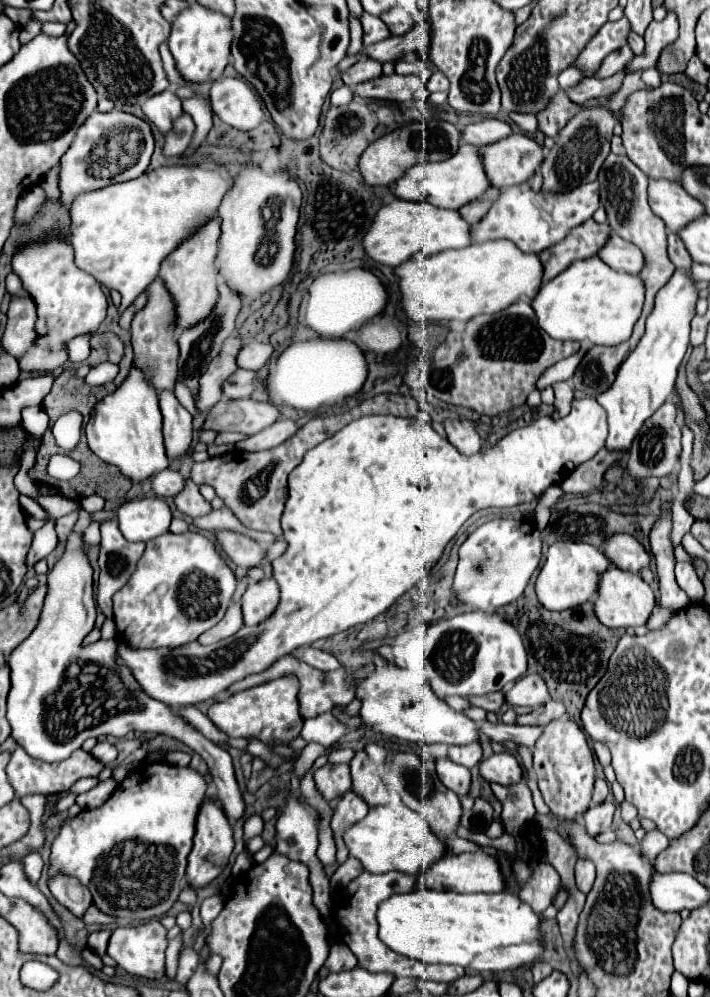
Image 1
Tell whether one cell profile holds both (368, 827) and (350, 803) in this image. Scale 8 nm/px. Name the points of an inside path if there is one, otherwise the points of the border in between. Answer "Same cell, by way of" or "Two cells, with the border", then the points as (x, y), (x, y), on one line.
Two cells, with the border (349, 857), (349, 851), (343, 842), (342, 835), (348, 827), (351, 827), (351, 824), (362, 820), (367, 815), (370, 807)

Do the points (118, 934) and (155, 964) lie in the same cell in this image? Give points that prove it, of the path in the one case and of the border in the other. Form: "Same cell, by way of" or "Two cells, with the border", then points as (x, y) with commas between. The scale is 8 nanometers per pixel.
Same cell, by way of (131, 936), (156, 963)

